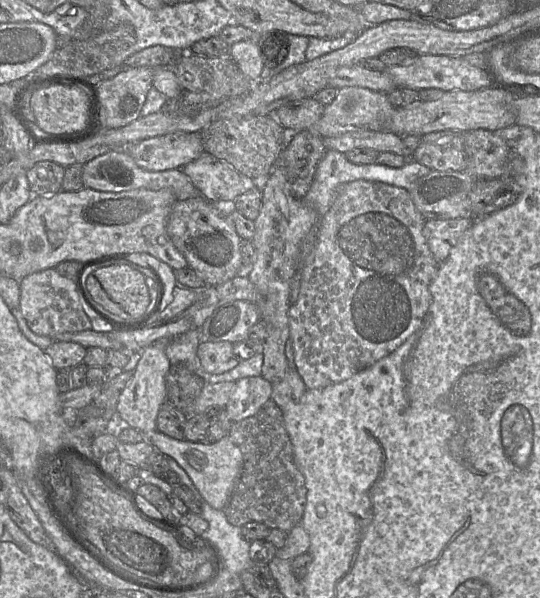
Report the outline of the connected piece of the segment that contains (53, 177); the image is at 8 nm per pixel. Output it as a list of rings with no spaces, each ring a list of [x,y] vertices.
[[[48,160],[35,163],[26,171],[31,194],[50,195],[61,190],[65,167]]]

